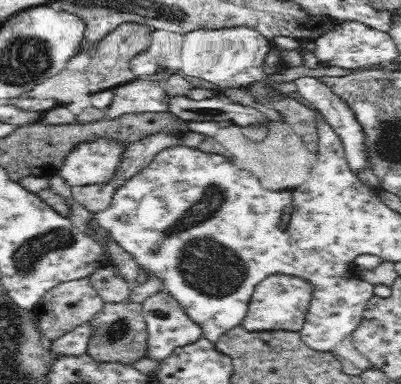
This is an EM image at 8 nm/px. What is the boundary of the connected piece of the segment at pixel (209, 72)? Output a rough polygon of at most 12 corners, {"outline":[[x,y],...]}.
{"outline":[[238,26],[183,34],[182,73],[220,90],[266,79],[269,38]]}

